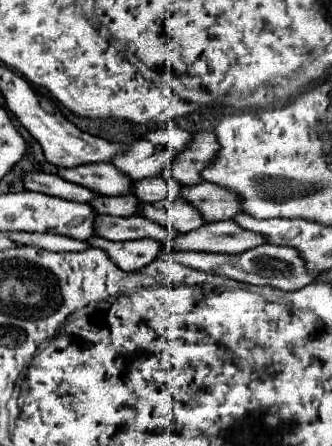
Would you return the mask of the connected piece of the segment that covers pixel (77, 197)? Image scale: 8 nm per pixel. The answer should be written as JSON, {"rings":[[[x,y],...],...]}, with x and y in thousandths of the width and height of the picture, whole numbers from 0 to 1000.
{"rings":[[[96,386],[96,390],[78,390],[72,395],[72,417],[78,426],[96,426],[96,430],[127,430],[127,435],[145,435],[145,439],[175,439],[175,444],[193,444],[193,448],[223,448],[223,453],[259,453],[271,457],[277,448],[265,444],[295,444],[301,435],[253,422],[253,417],[235,417],[223,408],[205,408],[181,395],[163,395],[163,390],[133,390],[133,386]]]}

